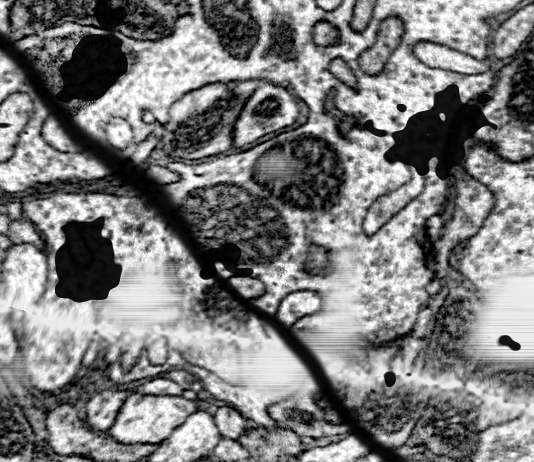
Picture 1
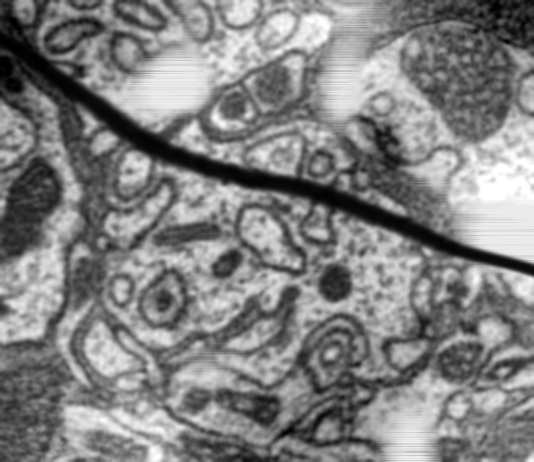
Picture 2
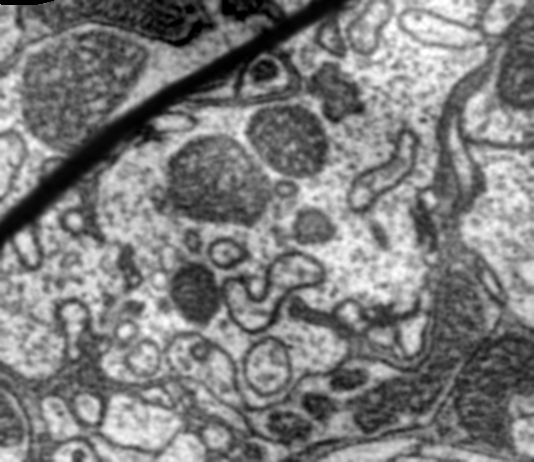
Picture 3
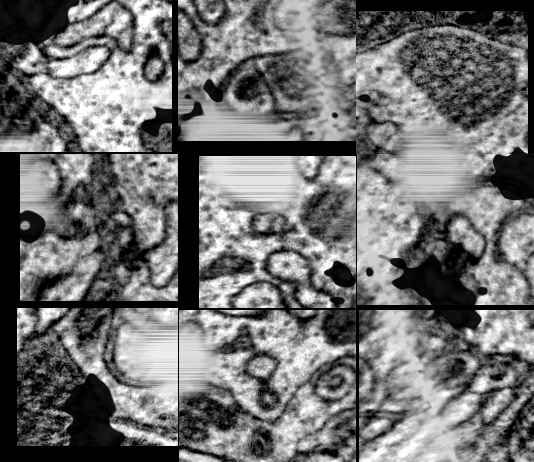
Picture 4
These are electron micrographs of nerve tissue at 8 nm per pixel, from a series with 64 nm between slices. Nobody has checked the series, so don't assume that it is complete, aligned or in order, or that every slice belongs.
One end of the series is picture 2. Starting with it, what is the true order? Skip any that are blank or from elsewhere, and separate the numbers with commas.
2, 4, 3, 1

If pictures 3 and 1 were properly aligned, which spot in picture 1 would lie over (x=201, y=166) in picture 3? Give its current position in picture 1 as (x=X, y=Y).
(x=205, y=215)

